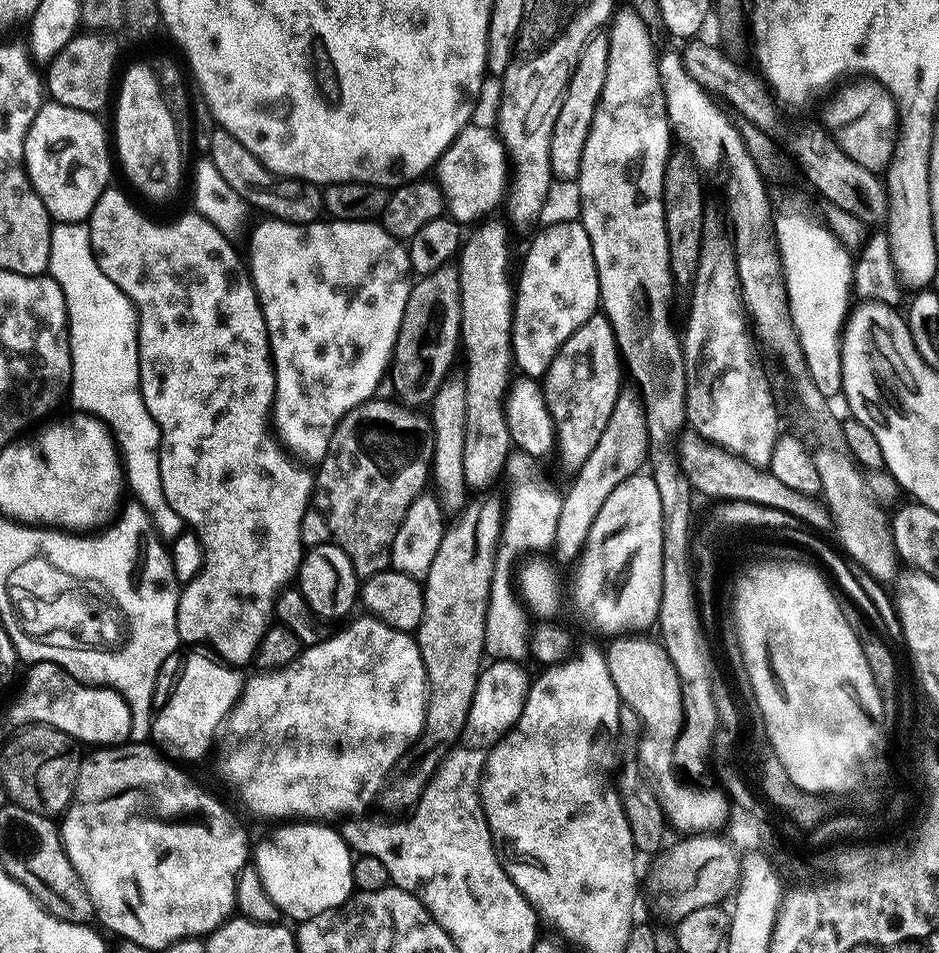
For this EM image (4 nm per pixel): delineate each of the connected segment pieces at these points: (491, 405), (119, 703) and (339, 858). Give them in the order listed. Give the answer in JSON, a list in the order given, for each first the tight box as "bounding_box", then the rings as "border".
[{"bounding_box":[458,223,514,489],"border":[[[481,223],[481,228],[473,227],[471,229],[472,237],[463,241],[462,247],[458,253],[458,267],[460,269],[460,330],[462,335],[462,350],[468,354],[468,374],[464,376],[467,384],[466,392],[466,442],[464,443],[464,453],[462,454],[462,470],[464,471],[464,482],[469,489],[488,488],[500,476],[500,471],[504,468],[504,463],[508,460],[508,448],[510,449],[510,437],[508,435],[508,427],[504,421],[504,402],[502,397],[502,388],[500,392],[500,383],[504,380],[504,375],[508,372],[508,367],[513,367],[514,364],[514,329],[512,326],[512,318],[514,315],[514,288],[508,285],[508,274],[506,266],[508,264],[508,246],[506,244],[506,232],[500,224],[484,224]]]},{"bounding_box":[8,662,132,746],"border":[[[38,662],[29,669],[16,701],[8,708],[8,724],[12,730],[44,724],[62,730],[84,746],[119,746],[129,739],[132,715],[115,688],[84,684],[54,662]]]},{"bounding_box":[254,822,353,920],"border":[[[288,822],[254,848],[254,866],[285,917],[308,920],[331,908],[338,908],[353,895],[353,853],[335,827],[320,822]]]}]

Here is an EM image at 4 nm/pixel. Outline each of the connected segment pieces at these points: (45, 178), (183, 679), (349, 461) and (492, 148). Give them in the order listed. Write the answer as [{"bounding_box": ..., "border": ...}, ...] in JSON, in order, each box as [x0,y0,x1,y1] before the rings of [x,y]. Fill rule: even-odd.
[{"bounding_box":[24,102,112,221],"border":[[[44,102],[37,107],[30,122],[24,139],[24,171],[53,221],[87,221],[98,198],[109,187],[108,175],[112,172],[112,164],[108,161],[110,136],[104,133],[100,119],[99,115],[65,104]]]},{"bounding_box":[151,650,242,762],"border":[[[196,650],[193,652],[196,653],[193,656],[186,657],[184,660],[184,669],[181,670],[180,677],[176,680],[176,689],[169,694],[168,701],[161,708],[159,705],[152,722],[151,739],[154,741],[155,747],[163,755],[176,762],[184,762],[180,760],[200,760],[203,758],[208,746],[208,736],[215,734],[216,727],[219,724],[221,727],[222,714],[232,711],[232,705],[240,697],[240,689],[242,687],[242,676],[236,673],[239,671],[235,667],[229,666],[211,655],[208,655],[209,657],[203,656],[200,653],[203,651]]]},{"bounding_box":[300,398,432,577],"border":[[[373,398],[356,404],[336,423],[328,449],[314,472],[310,506],[300,523],[300,543],[333,544],[350,558],[357,577],[373,576],[392,563],[392,543],[410,506],[425,491],[432,471],[432,421],[403,402]]]},{"bounding_box":[434,123,506,226],"border":[[[476,123],[465,124],[464,129],[452,140],[452,145],[434,164],[434,183],[440,190],[440,197],[444,199],[447,215],[461,226],[471,225],[484,218],[479,216],[486,215],[495,204],[497,207],[506,194],[504,145],[491,127],[483,128]]]}]

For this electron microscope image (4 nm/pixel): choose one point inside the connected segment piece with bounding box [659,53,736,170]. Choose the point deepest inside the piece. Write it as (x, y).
(701, 121)

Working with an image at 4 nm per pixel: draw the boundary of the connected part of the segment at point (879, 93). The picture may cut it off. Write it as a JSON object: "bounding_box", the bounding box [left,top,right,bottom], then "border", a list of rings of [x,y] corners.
{"bounding_box":[823,78,898,174],"border":[[[860,78],[857,84],[848,84],[832,96],[824,108],[823,127],[838,142],[838,146],[858,166],[877,174],[883,173],[892,161],[898,135],[898,105],[893,93],[885,85],[871,78]]]}

